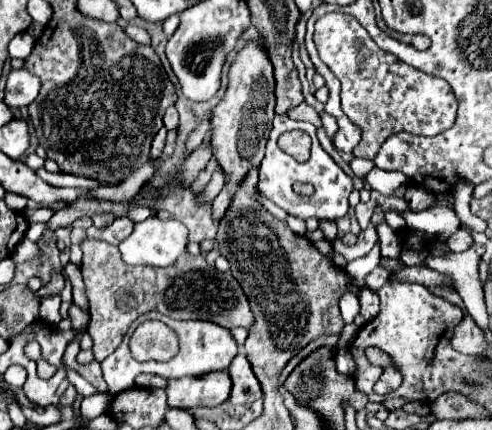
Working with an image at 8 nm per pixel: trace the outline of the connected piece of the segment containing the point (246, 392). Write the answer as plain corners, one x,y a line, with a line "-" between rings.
239,353
231,361
227,371
229,371
231,381
233,381
233,389
231,389
231,397
229,397
229,401
233,405
249,405
263,395
261,385
251,369
251,363
247,361
247,357
243,353

